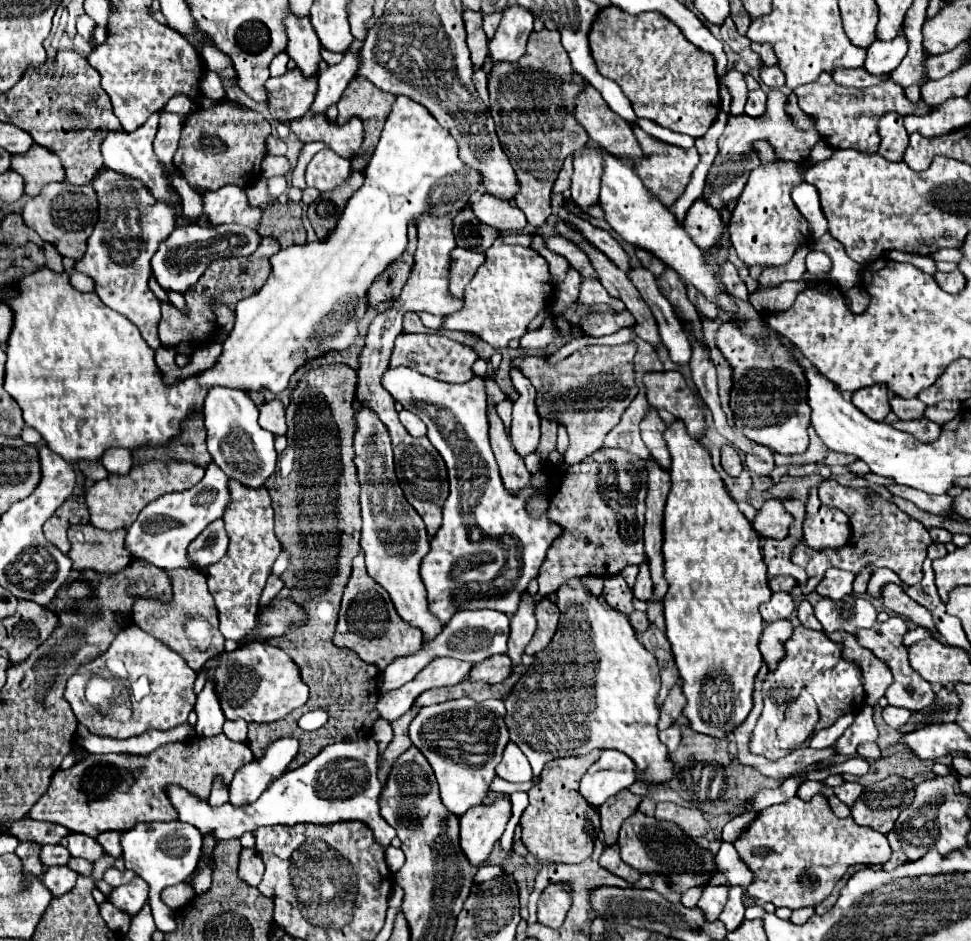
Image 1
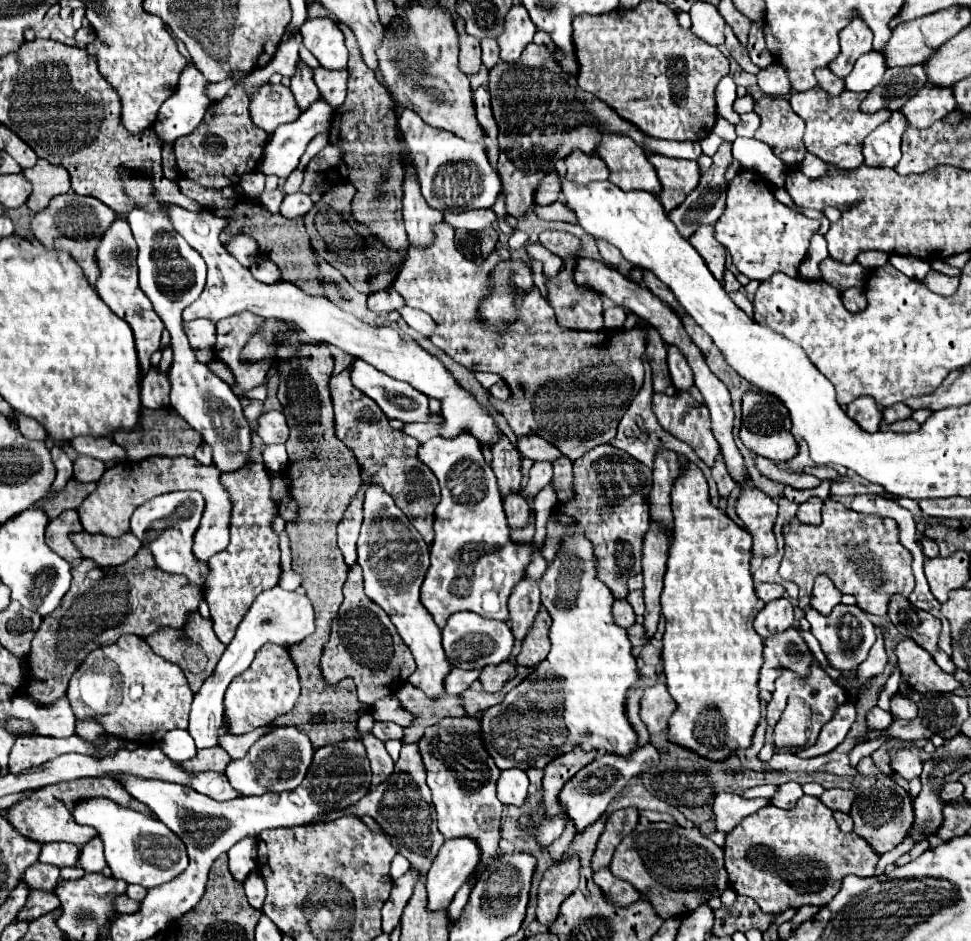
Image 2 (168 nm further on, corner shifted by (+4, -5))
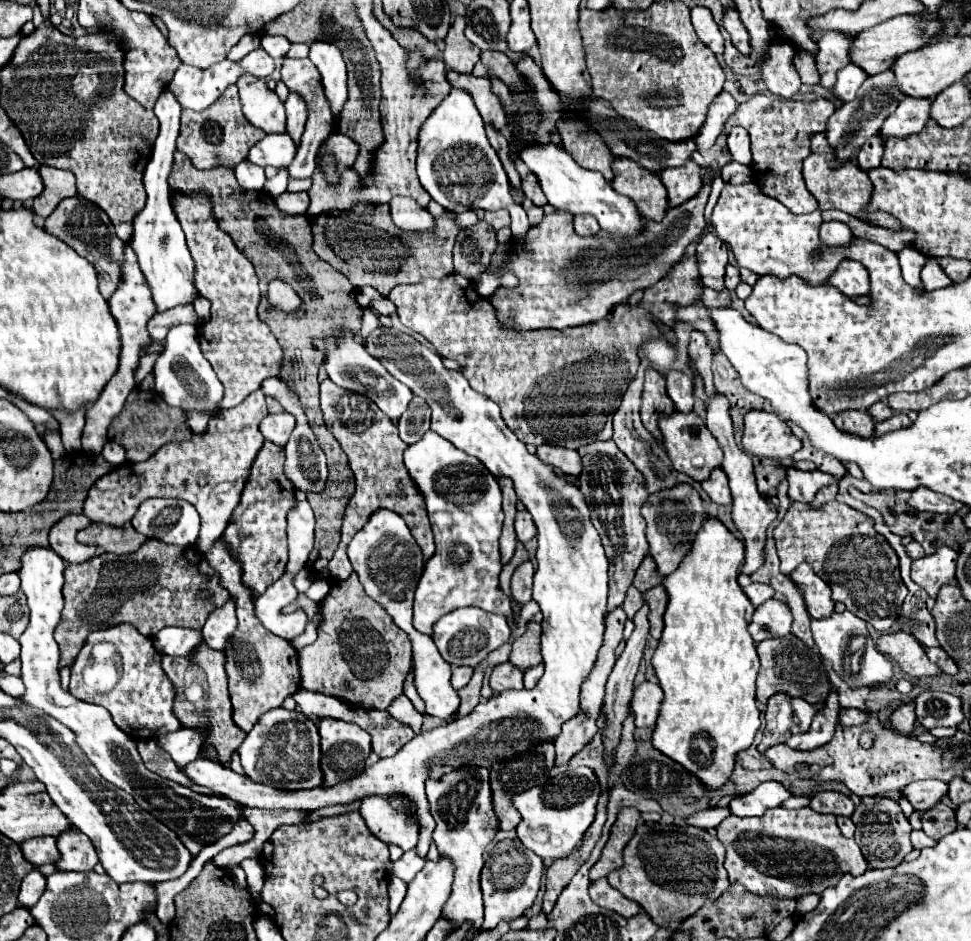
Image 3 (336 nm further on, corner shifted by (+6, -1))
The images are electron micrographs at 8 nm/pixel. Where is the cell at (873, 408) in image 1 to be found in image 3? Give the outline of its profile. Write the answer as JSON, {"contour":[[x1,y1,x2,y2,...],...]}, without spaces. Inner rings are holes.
{"contour":[[847,410,843,414,837,414,833,418,833,424,839,430,843,430,847,434,855,434,859,438,871,438,873,436,873,426,875,426,875,422,869,414,857,412,857,410,853,410,853,412]]}

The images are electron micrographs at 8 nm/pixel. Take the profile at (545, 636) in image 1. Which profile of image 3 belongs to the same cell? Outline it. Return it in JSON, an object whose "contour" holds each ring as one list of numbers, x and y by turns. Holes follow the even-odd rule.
{"contour":[[539,614,535,618,531,618,527,622,527,630,521,638,517,638,513,642,513,650,511,650,511,664,527,670,533,668,537,664,541,664,541,648,539,648,539,638,541,638,541,622,539,622]]}

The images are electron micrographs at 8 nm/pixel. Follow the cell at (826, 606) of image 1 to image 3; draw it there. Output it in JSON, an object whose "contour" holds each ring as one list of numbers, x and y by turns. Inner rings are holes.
{"contour":[[833,612,827,618,811,620,811,632,815,638,815,644,821,652,821,656,831,662,831,668,841,676,841,680,847,682,851,690,857,688,879,688,887,686,893,678,893,664,877,650,875,642,871,640,867,632,867,624,861,618,855,618,855,614]]}

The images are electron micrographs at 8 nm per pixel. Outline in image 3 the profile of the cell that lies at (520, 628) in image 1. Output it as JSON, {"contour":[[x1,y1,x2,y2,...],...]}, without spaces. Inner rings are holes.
{"contour":[[523,562,515,568,513,578,511,578,511,590,513,590,513,598,519,604,525,604,531,600,531,586,533,586,533,564,531,562]]}

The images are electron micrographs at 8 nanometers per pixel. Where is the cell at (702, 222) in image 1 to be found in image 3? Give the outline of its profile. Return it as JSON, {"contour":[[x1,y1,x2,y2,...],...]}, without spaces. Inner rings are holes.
{"contour":[[709,232,697,244,697,258,699,258,699,272,703,286,713,288,717,292,725,290,723,274,727,266,727,244]]}

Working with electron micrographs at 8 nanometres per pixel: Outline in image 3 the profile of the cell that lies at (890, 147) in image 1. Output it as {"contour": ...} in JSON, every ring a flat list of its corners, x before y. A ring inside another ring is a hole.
{"contour":[[875,134,875,136,867,138,867,142,863,144,863,148,857,156,857,166,865,172,879,168,881,166,881,154,883,154,883,140]]}

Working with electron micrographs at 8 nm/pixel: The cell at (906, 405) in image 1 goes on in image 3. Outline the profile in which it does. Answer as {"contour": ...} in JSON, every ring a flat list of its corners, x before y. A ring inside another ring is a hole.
{"contour":[[881,400,881,402,877,402,877,404,873,404,869,410,867,410,867,414,871,414,871,418,875,420,875,422,881,422,881,420,887,420,887,418,891,418,895,412]]}

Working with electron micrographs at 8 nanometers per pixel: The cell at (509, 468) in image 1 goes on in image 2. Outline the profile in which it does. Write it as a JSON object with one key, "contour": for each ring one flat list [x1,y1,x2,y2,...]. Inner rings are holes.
{"contour":[[509,492,503,498,503,510,507,514,507,520,509,520,509,526,511,528,519,528,519,526,525,526,527,524,529,504,521,496,521,492]]}

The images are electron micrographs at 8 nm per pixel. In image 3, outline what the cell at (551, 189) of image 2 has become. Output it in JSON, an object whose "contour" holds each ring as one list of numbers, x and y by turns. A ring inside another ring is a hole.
{"contour":[[527,172,527,174,523,176,523,194,525,194,535,206,545,206,545,204,547,204,547,198,543,198,543,192,539,190,537,178,535,178,531,172]]}

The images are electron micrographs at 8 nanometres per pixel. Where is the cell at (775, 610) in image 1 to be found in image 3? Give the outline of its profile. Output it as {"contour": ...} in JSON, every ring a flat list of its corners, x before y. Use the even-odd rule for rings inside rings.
{"contour":[[767,600,763,606,755,608,753,620,749,624,749,634,755,644,767,640,767,638,783,638,791,630,791,610,785,602,779,600]]}

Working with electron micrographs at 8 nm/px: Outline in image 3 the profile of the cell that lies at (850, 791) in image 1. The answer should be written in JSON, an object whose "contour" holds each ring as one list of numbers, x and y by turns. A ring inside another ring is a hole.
{"contour":[[821,792,821,794,811,798,809,806,821,814,847,816,847,818,851,818,851,814,855,810,851,798,845,794,839,794,839,792]]}

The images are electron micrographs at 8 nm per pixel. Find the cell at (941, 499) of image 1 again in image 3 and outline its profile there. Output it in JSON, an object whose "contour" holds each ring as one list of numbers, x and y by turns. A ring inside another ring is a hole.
{"contour":[[787,468,787,482,789,482,789,498,795,502,811,502,821,486,835,484,837,478,823,474,819,470,803,472,797,468]]}

